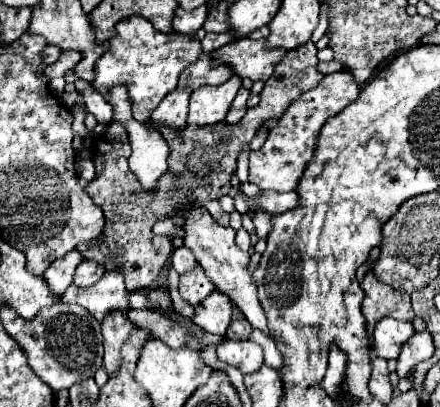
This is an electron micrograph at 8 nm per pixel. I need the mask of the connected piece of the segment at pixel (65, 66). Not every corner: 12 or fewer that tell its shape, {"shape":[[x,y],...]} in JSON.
{"shape":[[63,51],[43,73],[47,79],[65,77],[79,63],[79,53]]}

